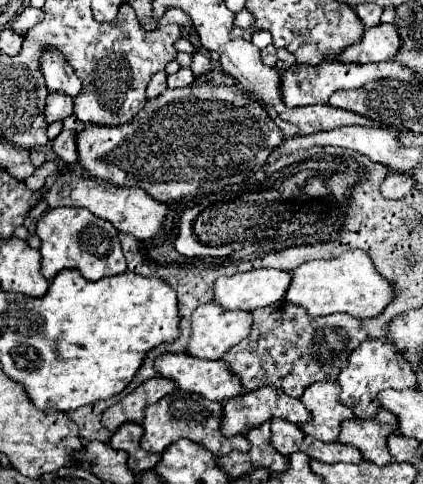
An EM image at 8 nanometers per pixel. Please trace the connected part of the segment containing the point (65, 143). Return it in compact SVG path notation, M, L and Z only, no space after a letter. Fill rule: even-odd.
M61 131L53 139L53 151L65 163L75 163L77 161L77 153L75 153L75 131Z

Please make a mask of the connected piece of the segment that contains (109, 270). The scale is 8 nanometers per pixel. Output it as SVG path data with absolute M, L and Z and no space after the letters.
M57 207L49 209L37 221L37 235L41 237L41 273L45 279L53 279L63 269L79 269L83 277L95 281L109 275L119 275L127 269L121 243L117 239L117 229L87 209L77 207Z

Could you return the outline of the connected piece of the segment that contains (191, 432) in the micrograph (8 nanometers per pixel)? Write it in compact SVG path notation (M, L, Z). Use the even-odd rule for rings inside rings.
M175 389L173 393L165 395L153 405L145 407L145 417L143 417L143 437L141 437L141 447L151 453L163 453L165 447L169 447L177 439L191 439L203 447L207 447L215 455L225 455L233 449L247 451L249 443L245 441L243 435L235 437L223 437L219 431L221 425L221 403L209 401L197 393L187 393L181 389Z

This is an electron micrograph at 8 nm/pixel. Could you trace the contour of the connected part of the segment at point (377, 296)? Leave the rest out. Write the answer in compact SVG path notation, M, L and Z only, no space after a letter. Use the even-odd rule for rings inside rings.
M347 251L337 259L329 259L329 261L307 261L303 265L299 265L297 269L291 271L291 285L285 293L285 299L293 305L303 307L311 317L325 317L331 313L349 313L357 319L365 319L365 317L375 317L379 315L385 305L391 301L393 297L393 287L389 285L387 279L383 279L373 263L371 257L367 257L367 253L363 251Z

